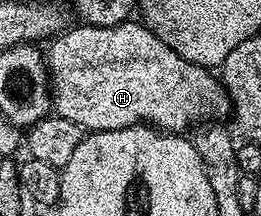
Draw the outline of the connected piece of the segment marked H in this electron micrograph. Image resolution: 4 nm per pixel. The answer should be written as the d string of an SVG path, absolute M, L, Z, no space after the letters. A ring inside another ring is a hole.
M126 20L120 22L117 26L90 26L88 24L77 24L72 28L66 29L60 36L52 39L48 43L49 54L47 50L47 74L53 77L53 86L51 85L51 106L55 111L56 117L66 118L75 124L79 124L82 131L96 132L99 130L118 130L119 128L127 128L128 126L147 125L152 126L162 132L185 132L192 122L196 124L209 124L214 120L225 120L221 118L229 118L231 114L231 101L229 94L225 90L224 85L216 73L210 72L206 67L199 64L191 64L187 60L183 60L183 56L179 56L179 52L175 52L167 44L163 44L163 40L159 40L159 36L155 36L155 32L151 32L148 26L140 21Z

